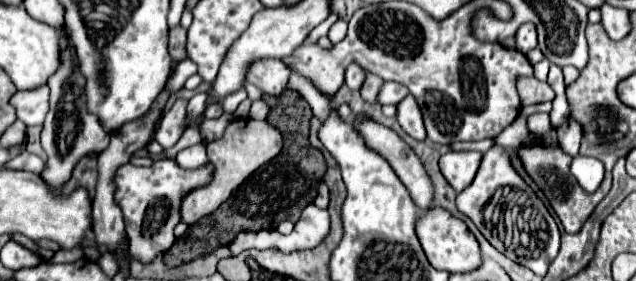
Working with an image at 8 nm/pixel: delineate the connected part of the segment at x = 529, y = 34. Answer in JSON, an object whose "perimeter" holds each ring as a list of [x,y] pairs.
{"perimeter":[[[522,24],[516,32],[516,50],[520,52],[528,52],[532,48],[536,48],[538,40],[536,40],[536,30],[534,30],[534,24]]]}

